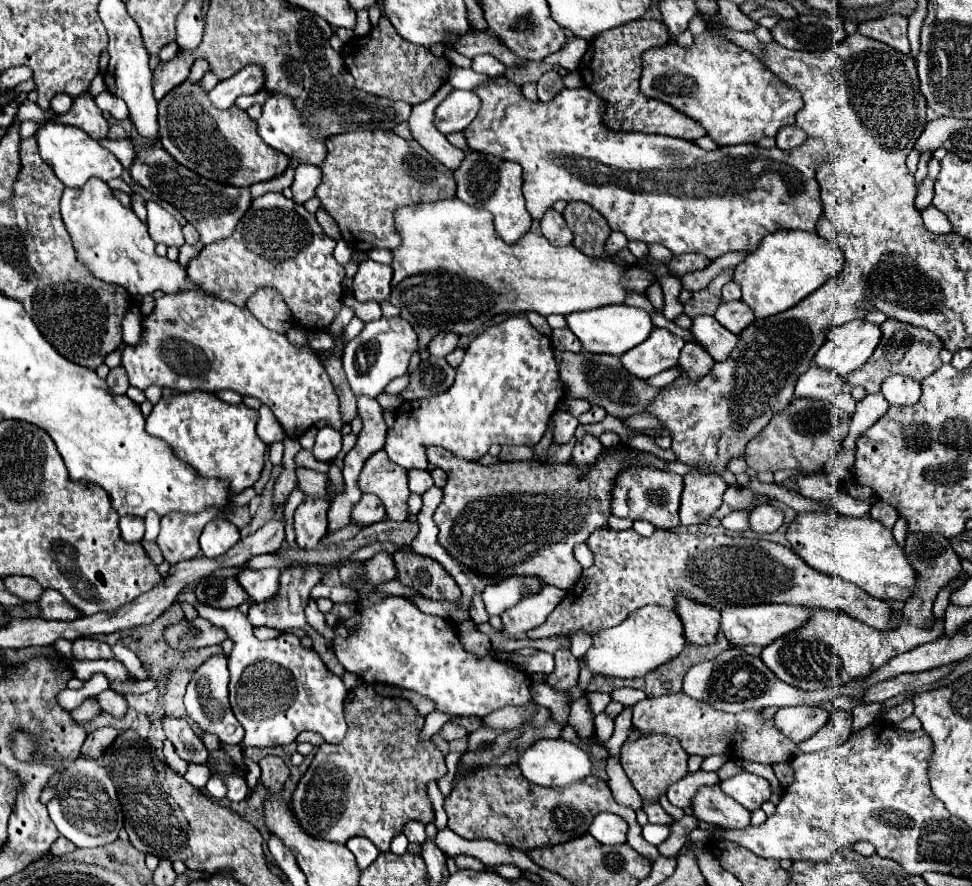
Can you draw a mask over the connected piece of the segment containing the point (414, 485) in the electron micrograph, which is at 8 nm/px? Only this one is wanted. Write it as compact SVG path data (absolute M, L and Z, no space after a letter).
M410 469L408 473L410 473L408 479L410 479L410 491L412 491L412 493L424 495L424 493L434 485L428 469L424 469L424 471L420 471L420 469Z

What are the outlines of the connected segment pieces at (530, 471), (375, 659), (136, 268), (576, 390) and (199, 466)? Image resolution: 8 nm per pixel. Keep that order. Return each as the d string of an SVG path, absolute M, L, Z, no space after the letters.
M426 447L428 461L438 465L448 473L448 483L444 485L444 499L434 511L434 523L438 525L438 541L448 549L468 569L486 575L486 577L510 577L510 575L536 575L546 579L546 583L568 591L580 579L582 565L574 559L574 545L586 541L590 533L602 529L610 517L608 513L608 485L612 477L620 473L624 465L652 465L664 469L664 461L652 453L644 455L606 455L602 453L596 469L584 479L576 479L576 473L570 465L560 463L536 463L536 461L512 461L512 463L494 463L480 465L474 461L460 459L446 449Z
M386 597L362 611L358 609L348 621L344 621L336 627L336 635L332 639L332 651L338 659L338 663L346 671L358 675L364 683L370 683L370 685L382 683L382 685L392 685L392 687L422 693L436 703L436 711L452 715L452 717L482 719L482 717L490 715L492 711L508 707L508 705L528 707L530 703L534 703L534 699L530 695L532 681L530 681L528 673L524 673L522 669L516 669L508 663L498 661L492 653L472 655L472 653L464 651L464 647L460 645L460 639L458 639L458 631L450 621L422 613L416 605L412 605L412 601L408 601L404 597Z
M92 179L80 189L66 187L60 209L80 261L84 261L84 265L88 265L88 269L92 269L92 273L102 281L122 285L132 295L152 295L154 291L178 293L196 289L194 285L188 285L186 271L180 269L178 263L154 253L156 243L148 235L148 227L134 215L132 209L126 209L114 197L112 189L104 181Z
M554 351L554 359L560 369L560 379L566 385L566 391L574 399L586 399L592 405L598 405L606 409L606 413L616 415L620 419L642 413L658 393L658 389L648 387L638 377L632 377L630 373L624 373L624 367L620 365L616 355L596 355L596 353L568 353L568 351Z
M190 391L190 393L172 393L168 399L162 397L154 405L150 417L146 419L146 433L152 437L164 439L170 445L170 449L174 451L174 455L180 461L184 461L186 465L200 471L202 477L222 479L228 483L232 493L240 493L258 481L260 471L264 467L266 443L262 443L260 437L256 435L256 421L258 421L258 411L248 409L244 403L228 405L228 403L220 401L214 393Z

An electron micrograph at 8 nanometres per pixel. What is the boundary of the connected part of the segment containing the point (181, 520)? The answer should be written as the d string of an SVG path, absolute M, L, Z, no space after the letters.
M174 513L172 517L162 517L160 535L156 539L162 549L164 559L174 565L200 555L200 533L208 521L212 521L212 513L202 515L184 515Z

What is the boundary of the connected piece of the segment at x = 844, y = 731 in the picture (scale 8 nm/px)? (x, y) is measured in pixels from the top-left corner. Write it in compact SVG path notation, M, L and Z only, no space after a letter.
M838 709L834 713L834 725L830 725L830 723L832 723L832 717L818 733L814 733L810 739L798 743L800 753L814 753L814 751L836 747L836 745L844 743L848 739L848 735L852 733L852 715L848 711Z

